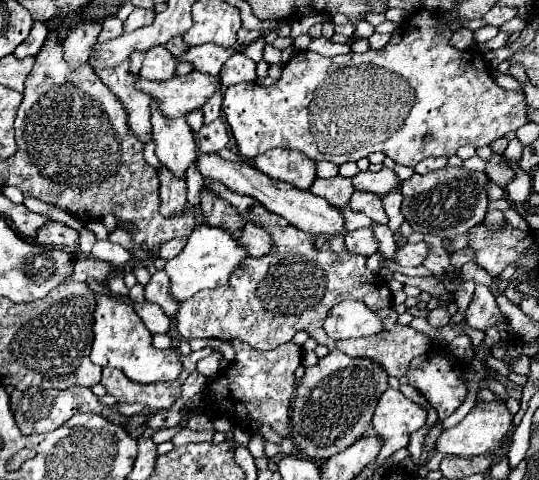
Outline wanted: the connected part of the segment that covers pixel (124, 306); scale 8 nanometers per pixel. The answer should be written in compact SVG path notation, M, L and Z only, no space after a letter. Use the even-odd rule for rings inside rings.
M94 293L94 295L96 295L96 311L94 311L94 341L90 353L92 363L100 367L120 369L128 379L136 383L174 381L182 371L180 355L174 349L160 351L152 345L152 333L136 315L132 305L102 293Z

